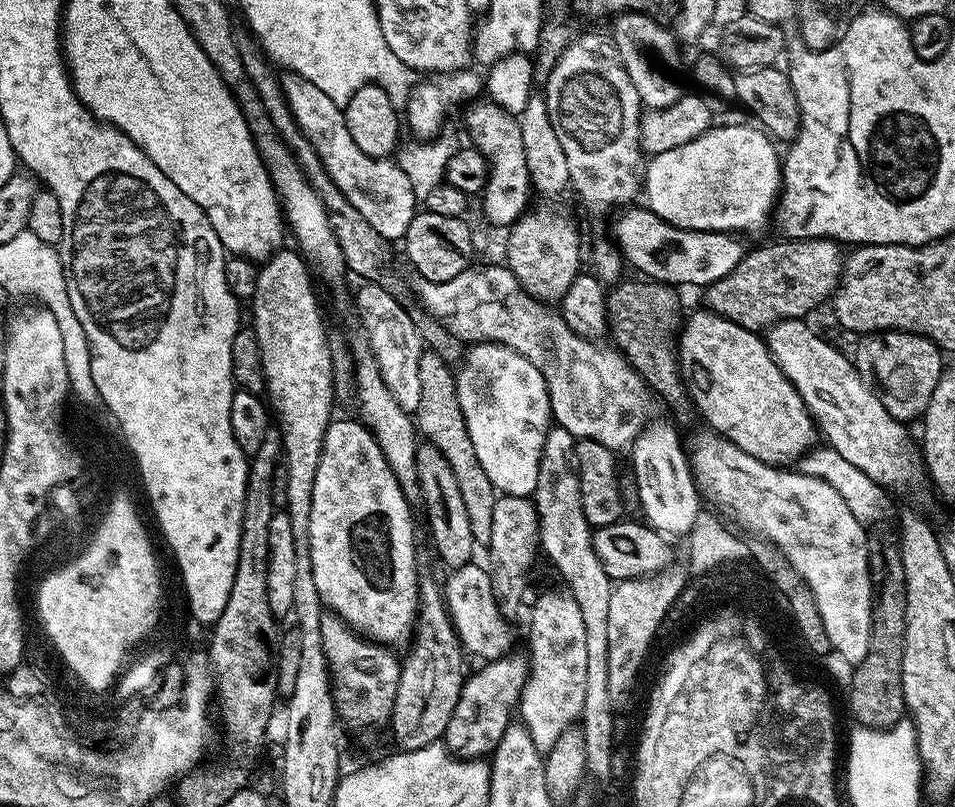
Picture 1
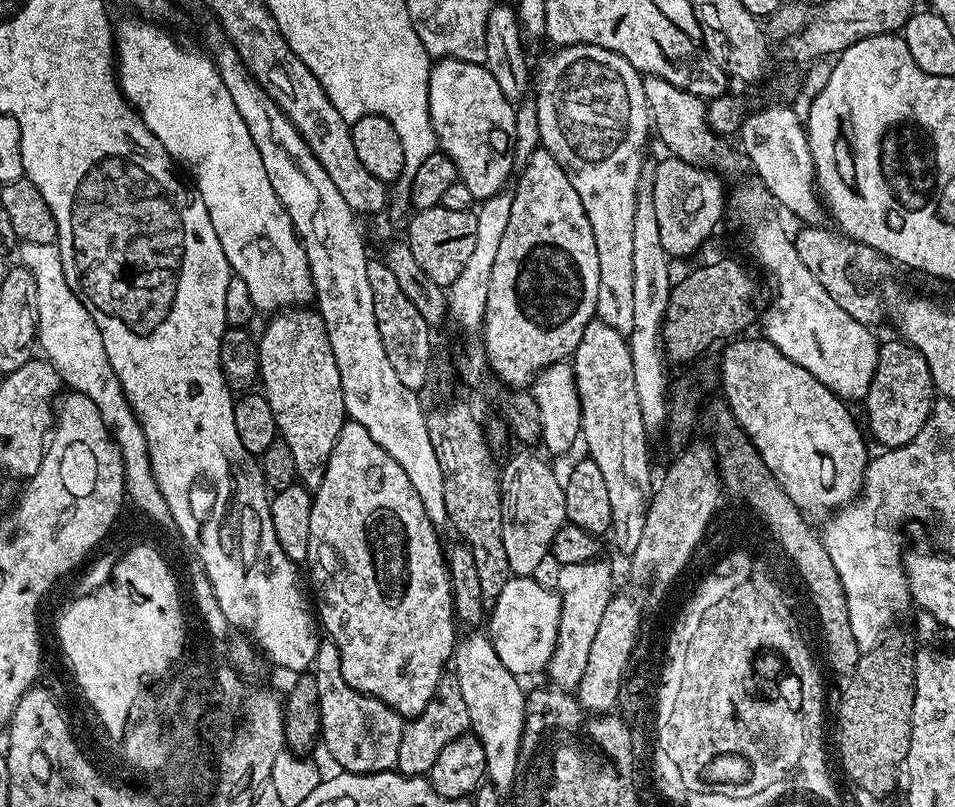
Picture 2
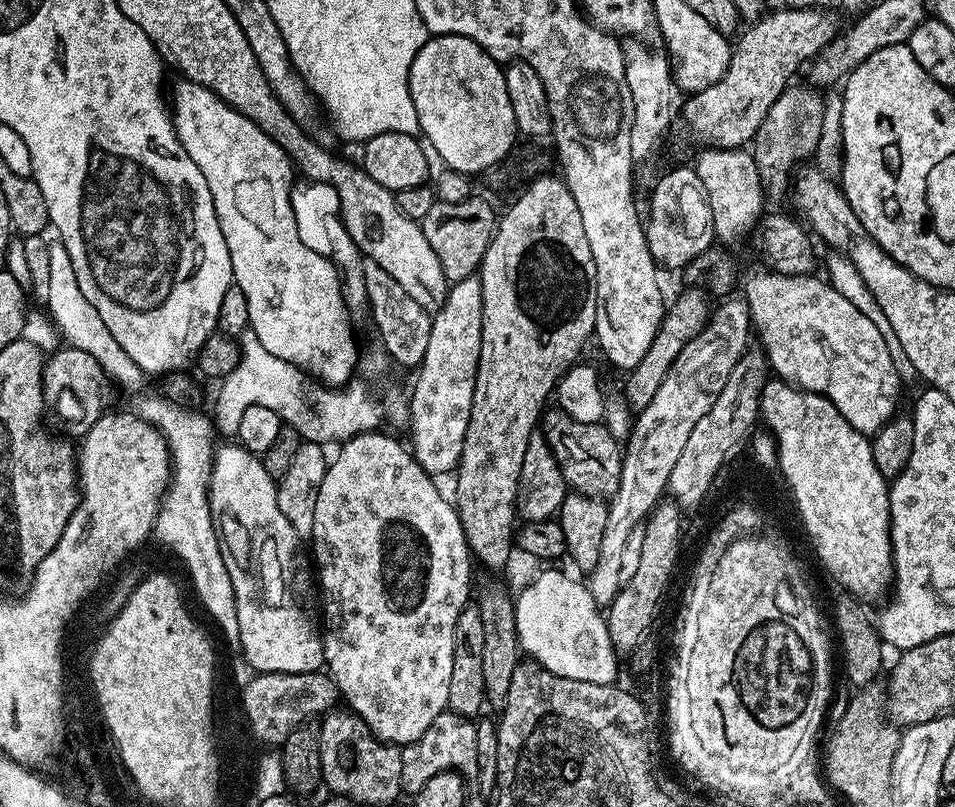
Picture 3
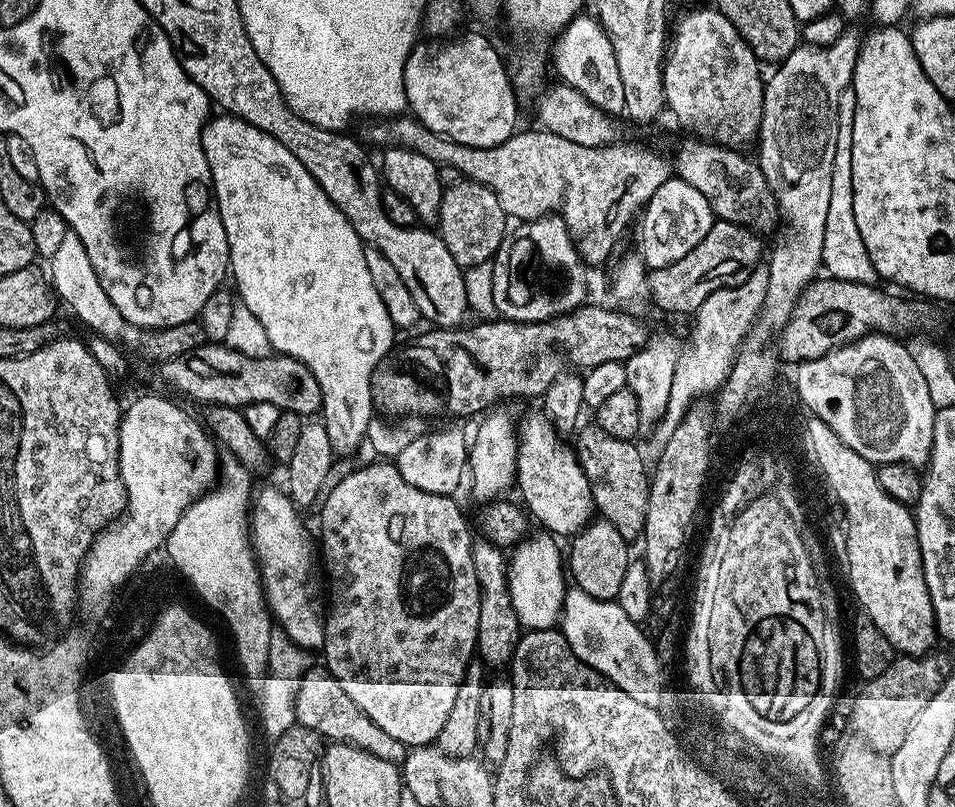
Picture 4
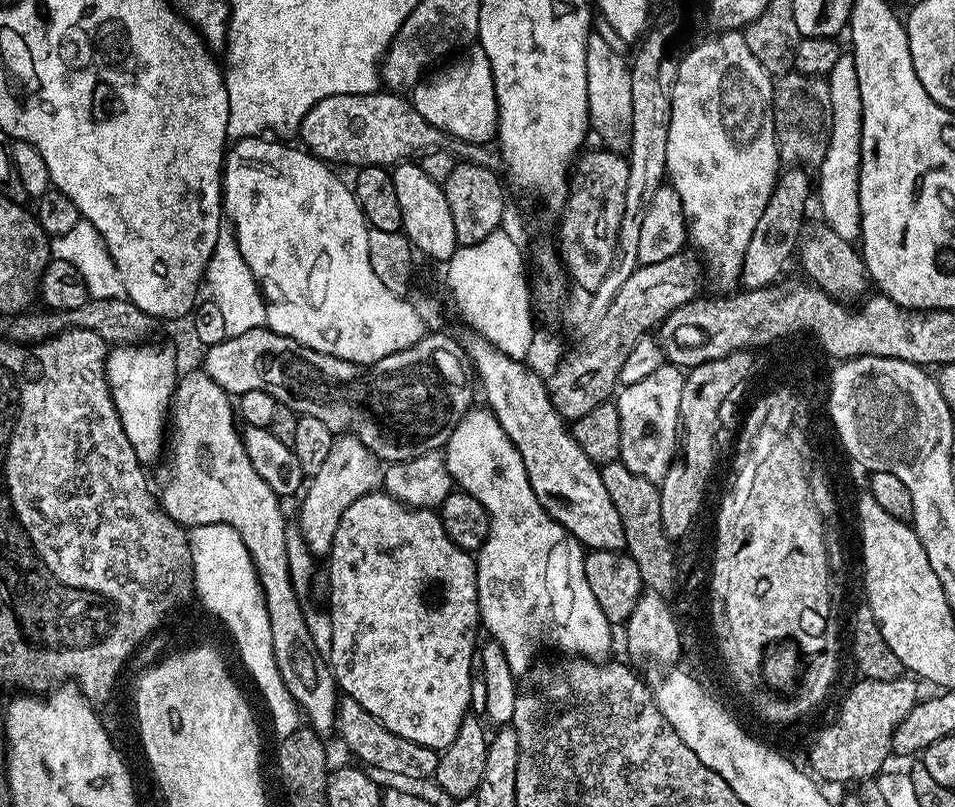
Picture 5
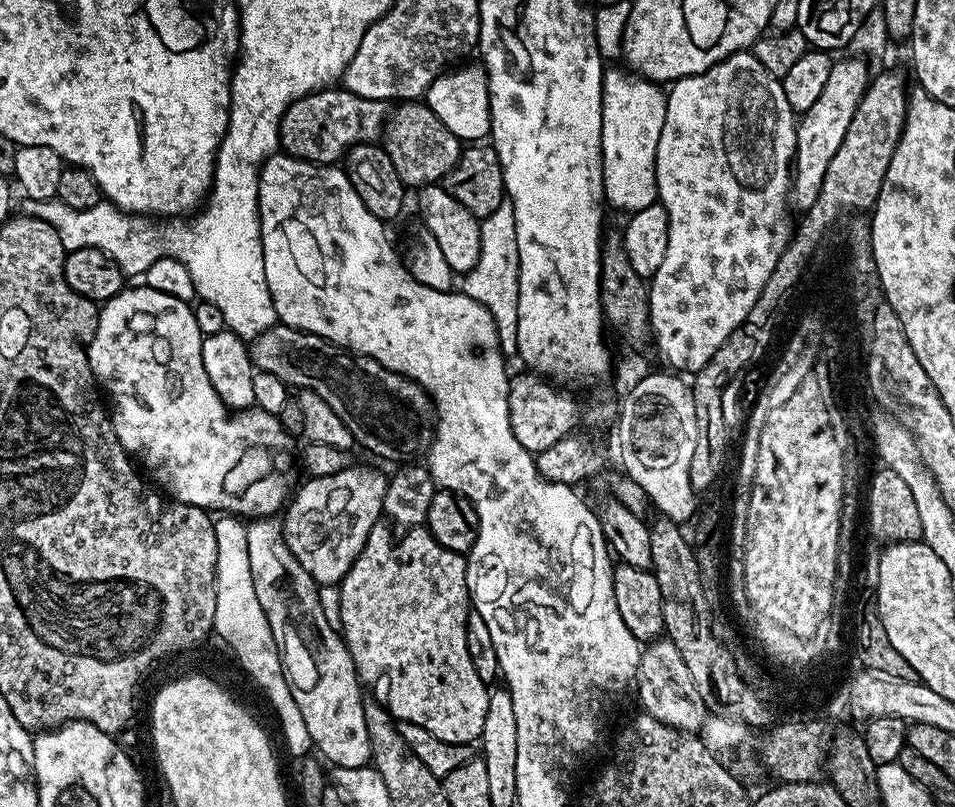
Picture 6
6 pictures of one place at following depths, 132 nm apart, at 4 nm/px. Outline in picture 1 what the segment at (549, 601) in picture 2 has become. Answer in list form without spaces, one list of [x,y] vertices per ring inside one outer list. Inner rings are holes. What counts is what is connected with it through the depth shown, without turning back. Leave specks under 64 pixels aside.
[[[473,562],[455,569],[446,584],[446,603],[448,615],[452,618],[452,624],[456,627],[456,635],[465,653],[473,652],[481,656],[481,661],[496,660],[499,656],[506,656],[513,651],[512,628],[506,616],[498,607],[498,599],[492,591],[491,578],[479,563]]]

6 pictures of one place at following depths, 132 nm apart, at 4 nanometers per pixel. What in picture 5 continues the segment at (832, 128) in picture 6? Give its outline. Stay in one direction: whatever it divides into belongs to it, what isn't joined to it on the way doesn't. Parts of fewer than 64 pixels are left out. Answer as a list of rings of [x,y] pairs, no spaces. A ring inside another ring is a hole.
[[[788,166],[781,171],[776,178],[776,189],[772,191],[770,202],[766,202],[766,210],[762,210],[762,218],[758,218],[758,226],[754,226],[754,234],[750,234],[750,246],[746,246],[746,258],[744,265],[740,270],[739,279],[742,281],[745,289],[750,288],[767,288],[775,285],[776,280],[784,272],[784,263],[788,259],[793,259],[797,251],[798,243],[802,238],[800,227],[804,224],[804,207],[808,204],[808,195],[813,195],[814,180],[807,176],[805,169],[800,166]]]

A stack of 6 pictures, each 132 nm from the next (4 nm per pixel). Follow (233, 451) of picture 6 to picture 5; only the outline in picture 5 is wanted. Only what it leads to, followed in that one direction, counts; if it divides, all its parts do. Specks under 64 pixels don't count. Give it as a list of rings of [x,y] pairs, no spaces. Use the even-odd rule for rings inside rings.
[[[156,342],[122,344],[109,351],[104,373],[122,430],[130,438],[130,446],[134,446],[134,454],[141,464],[151,466],[166,448],[166,425],[178,383],[175,354],[168,348],[159,348]]]

